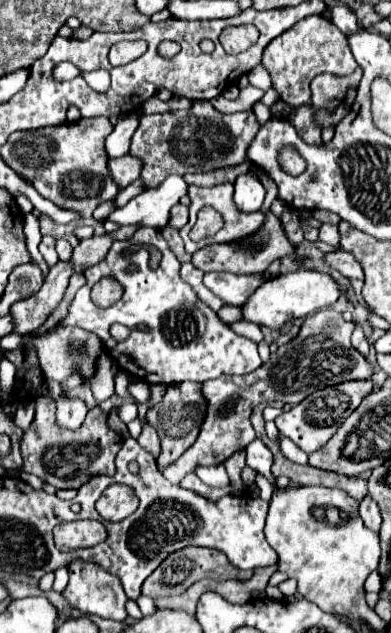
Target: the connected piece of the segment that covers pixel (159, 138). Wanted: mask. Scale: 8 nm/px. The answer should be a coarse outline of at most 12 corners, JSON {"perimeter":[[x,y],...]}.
{"perimeter":[[215,107],[141,115],[129,155],[147,187],[245,159],[215,159]]}

